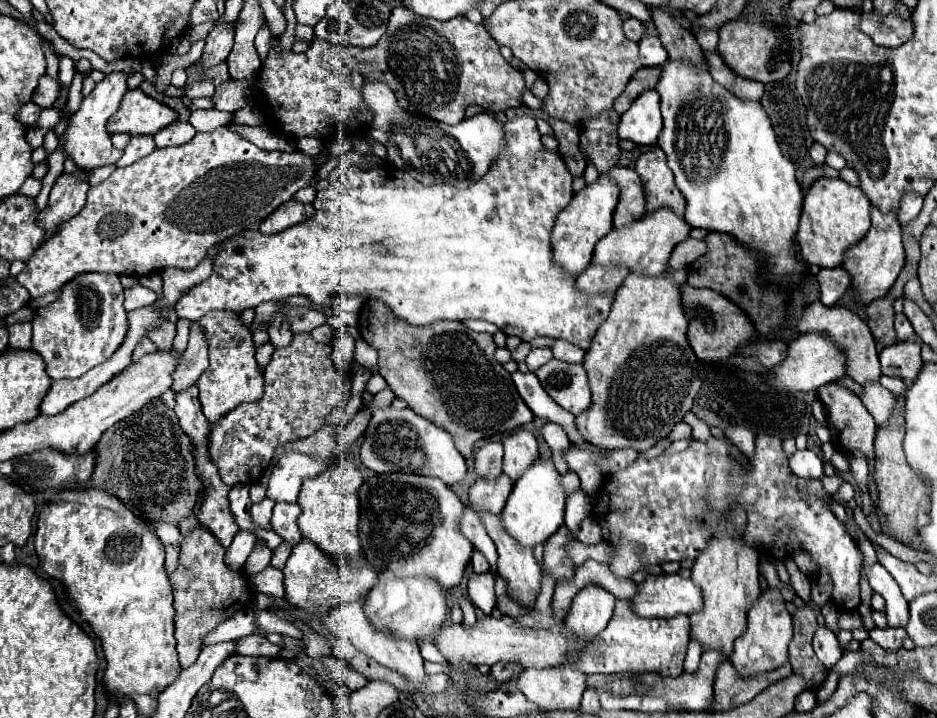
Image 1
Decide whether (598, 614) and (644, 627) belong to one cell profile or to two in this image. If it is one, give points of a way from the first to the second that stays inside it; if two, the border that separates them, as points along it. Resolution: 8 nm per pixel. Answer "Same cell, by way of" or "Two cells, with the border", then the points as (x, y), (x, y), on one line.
Two cells, with the border (580, 651), (589, 644), (589, 640), (598, 636), (606, 629), (607, 624), (613, 617), (616, 599)

